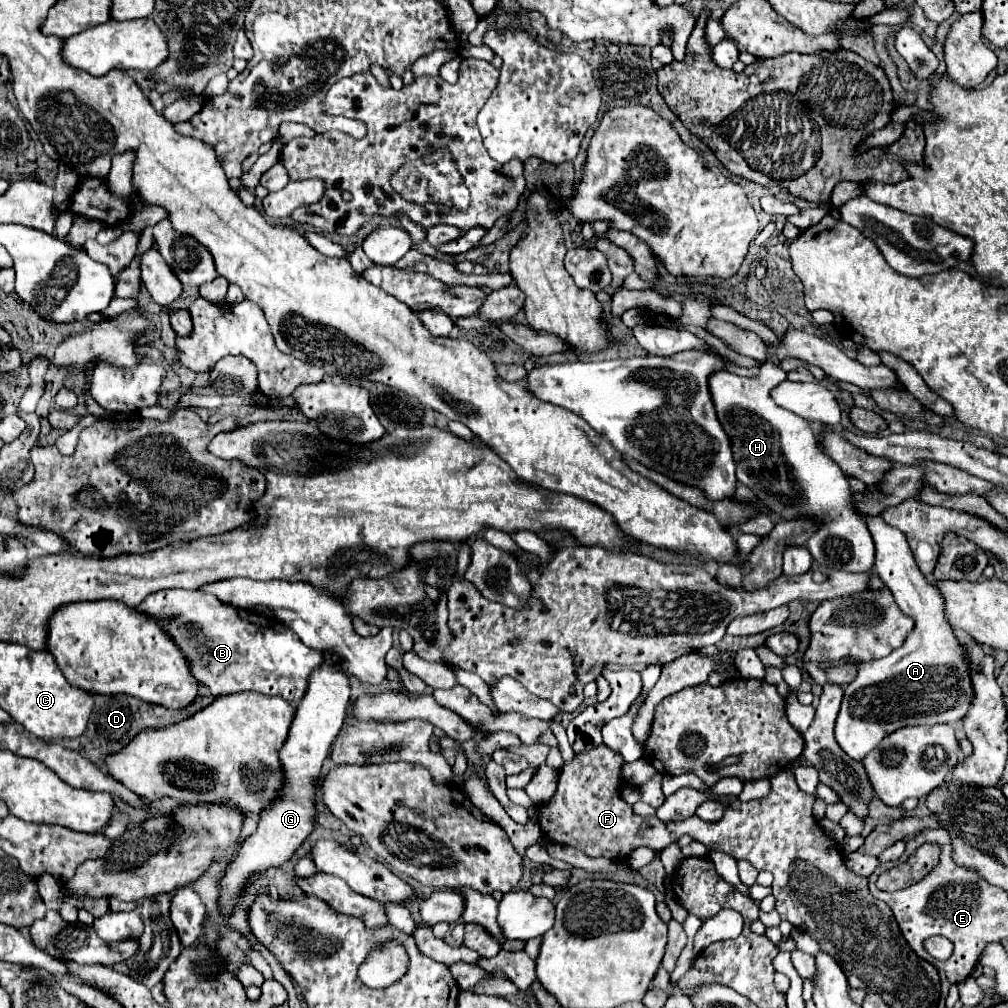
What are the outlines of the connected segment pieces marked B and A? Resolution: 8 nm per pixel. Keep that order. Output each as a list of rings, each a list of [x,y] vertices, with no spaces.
[[[158,591],[148,595],[134,611],[154,619],[170,635],[188,661],[192,677],[206,685],[214,697],[256,691],[298,705],[306,693],[310,673],[322,661],[322,653],[302,645],[298,635],[274,617],[226,605],[202,591]]]
[[[882,515],[866,517],[876,545],[874,573],[892,591],[898,607],[916,621],[912,633],[888,657],[868,661],[858,677],[844,689],[844,701],[836,719],[836,741],[846,755],[862,761],[886,735],[908,725],[956,723],[970,707],[970,673],[954,629],[944,617],[944,599],[926,579],[910,551],[906,535],[888,525]]]

